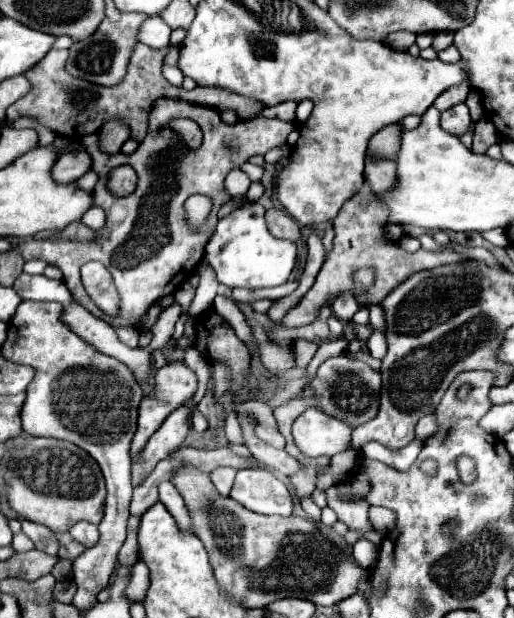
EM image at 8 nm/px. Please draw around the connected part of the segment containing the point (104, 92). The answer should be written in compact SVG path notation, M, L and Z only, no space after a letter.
M139 43L131 55L131 63L129 63L125 79L117 87L101 87L101 85L93 85L93 83L71 77L65 71L67 51L51 49L49 55L45 55L35 67L31 67L29 71L23 73L31 83L31 91L7 109L7 119L13 121L13 119L19 119L21 115L33 117L43 127L49 127L53 133L57 133L59 137L67 137L73 141L79 141L85 135L97 133L111 119L119 119L131 129L131 139L141 141L143 135L133 135L133 127L135 127L135 131L144 129L145 138L148 127L147 115L149 115L153 103L159 98L185 99L195 105L216 107L219 111L232 109L239 113L241 119L253 119L257 115L257 111L263 109L261 103L253 103L253 99L245 99L237 93L231 93L231 91L219 89L219 87L195 87L191 91L187 91L183 87L173 87L161 75L161 65L163 65L165 53L167 53L167 49L151 49L143 43Z

